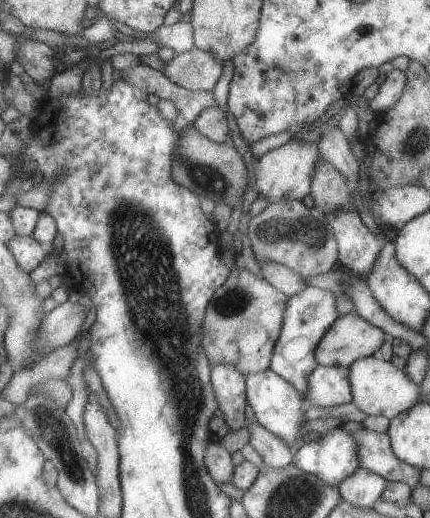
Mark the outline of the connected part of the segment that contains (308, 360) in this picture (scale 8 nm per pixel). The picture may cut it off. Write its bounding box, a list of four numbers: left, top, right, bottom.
[272,286,341,396]

